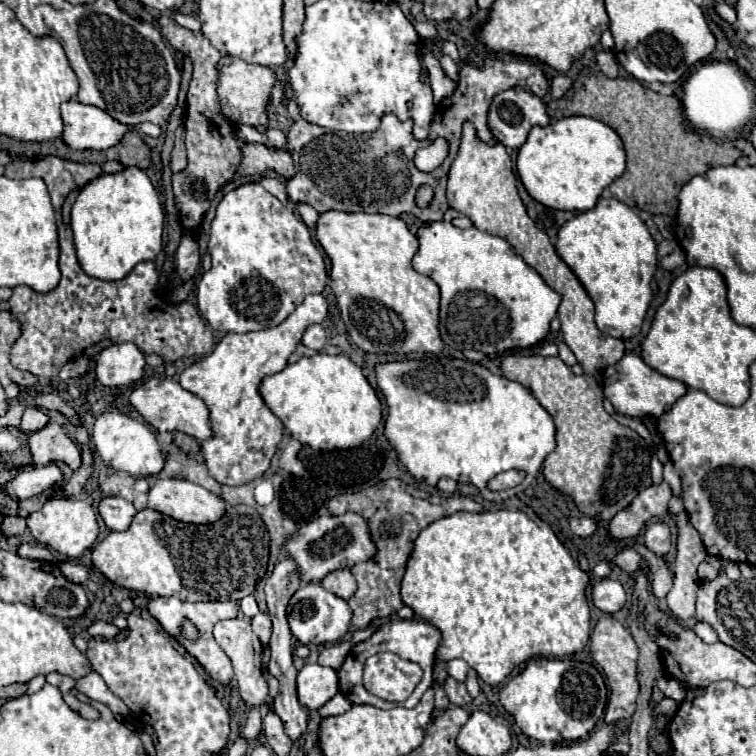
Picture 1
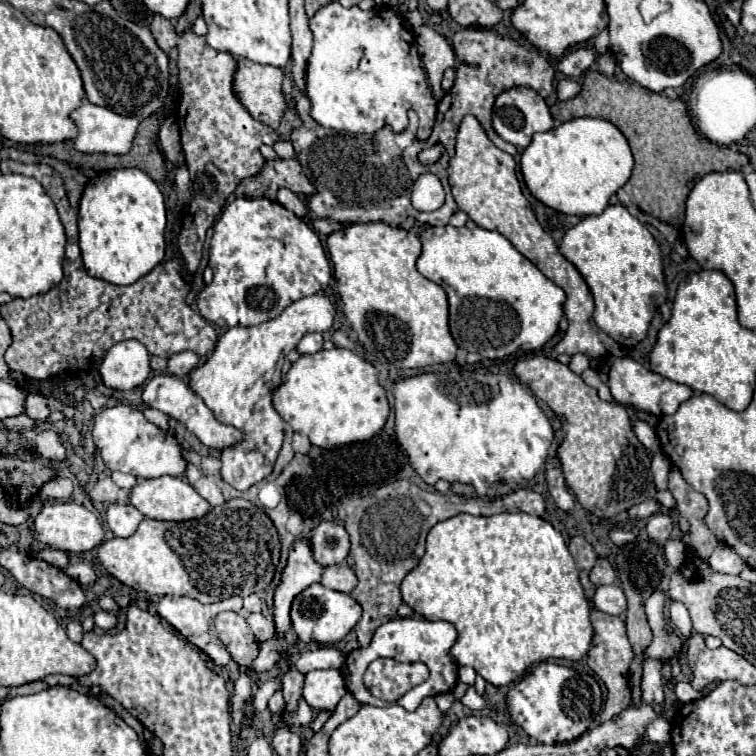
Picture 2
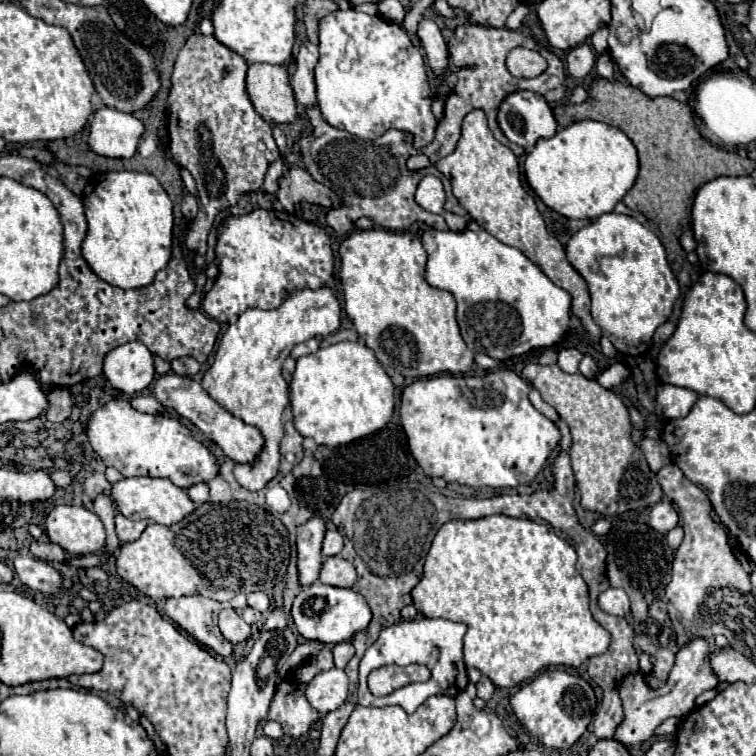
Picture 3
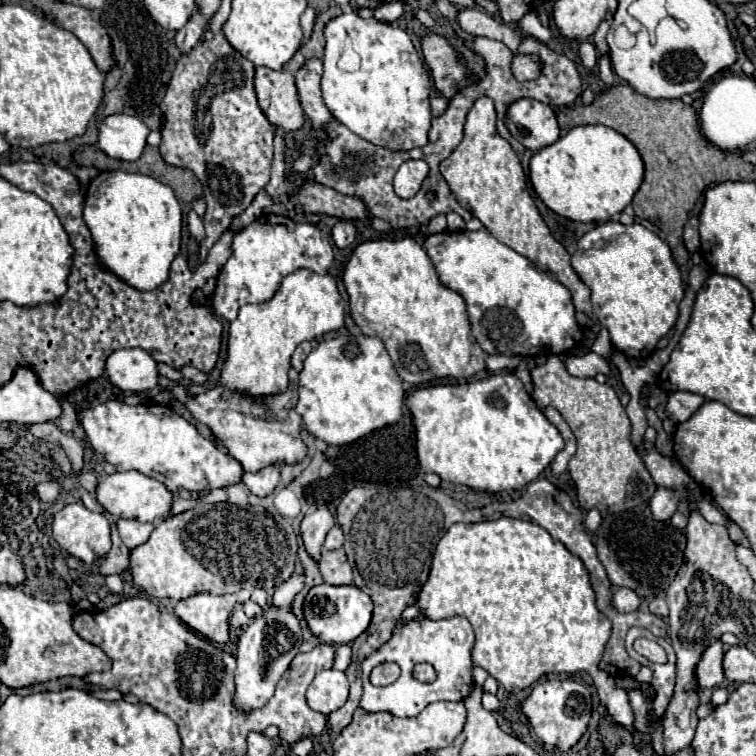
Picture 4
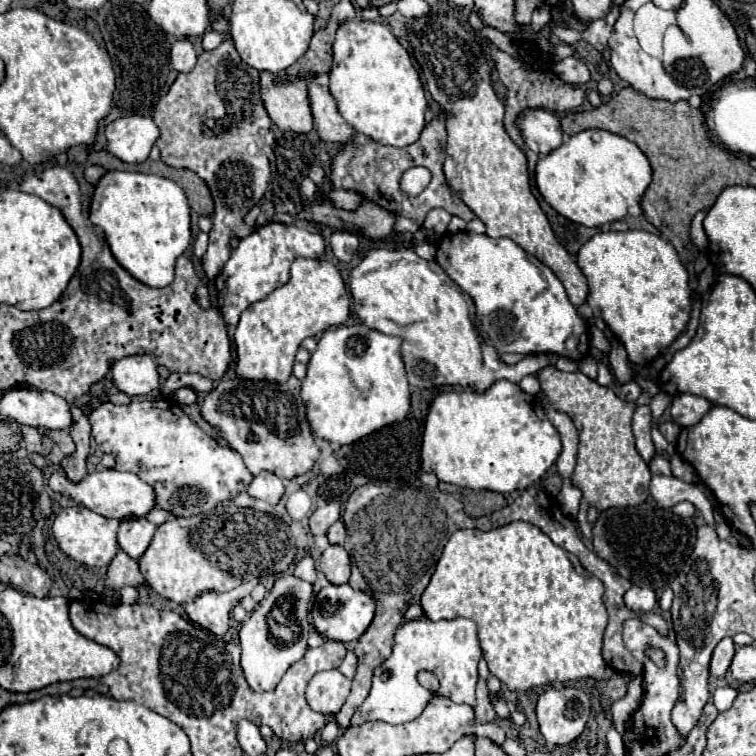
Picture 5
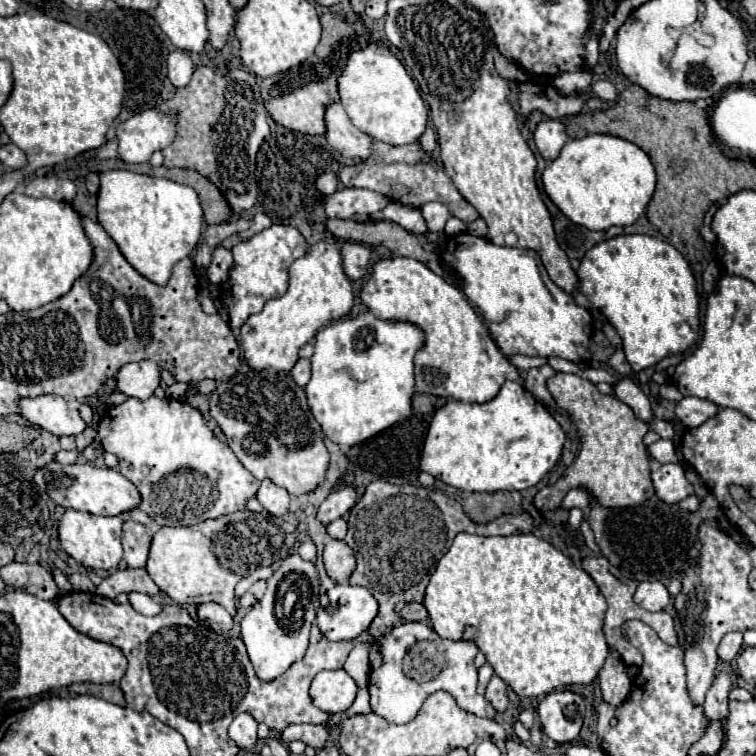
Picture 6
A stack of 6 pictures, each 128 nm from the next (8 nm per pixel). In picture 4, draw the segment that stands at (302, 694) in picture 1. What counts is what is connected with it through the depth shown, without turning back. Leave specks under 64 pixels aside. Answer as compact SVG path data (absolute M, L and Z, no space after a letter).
M334 668L318 672L306 692L308 706L326 716L338 710L346 702L346 698L348 698L348 678L344 672Z

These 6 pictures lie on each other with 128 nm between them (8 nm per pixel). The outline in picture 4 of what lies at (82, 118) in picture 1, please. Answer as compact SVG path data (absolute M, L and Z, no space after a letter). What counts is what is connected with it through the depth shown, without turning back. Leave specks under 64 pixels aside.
M112 114L104 118L104 122L100 124L98 146L110 158L134 162L146 148L148 134L150 128L140 118L126 114Z

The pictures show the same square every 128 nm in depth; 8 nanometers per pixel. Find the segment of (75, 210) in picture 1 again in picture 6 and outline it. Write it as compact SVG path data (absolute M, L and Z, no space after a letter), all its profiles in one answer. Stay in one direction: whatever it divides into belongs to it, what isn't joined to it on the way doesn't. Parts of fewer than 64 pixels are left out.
M114 170L100 174L98 190L98 222L118 244L124 258L150 282L164 286L176 262L188 258L198 246L204 212L198 194L184 184Z

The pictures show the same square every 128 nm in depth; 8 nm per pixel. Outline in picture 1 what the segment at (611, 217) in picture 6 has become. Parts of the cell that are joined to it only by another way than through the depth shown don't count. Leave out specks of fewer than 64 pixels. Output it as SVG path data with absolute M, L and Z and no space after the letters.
M570 116L562 118L548 126L534 126L528 134L526 144L518 150L516 168L522 184L526 186L528 194L538 200L540 204L556 210L570 210L570 212L586 212L596 208L598 198L602 196L602 190L608 188L616 178L620 178L626 170L626 150L620 140L620 136L606 126L604 122L598 122L594 118L586 116Z

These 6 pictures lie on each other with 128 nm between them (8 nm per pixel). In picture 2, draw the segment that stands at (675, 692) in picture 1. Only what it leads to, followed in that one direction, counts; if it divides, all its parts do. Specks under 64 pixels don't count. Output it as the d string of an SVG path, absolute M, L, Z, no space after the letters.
M682 682L682 684L676 684L676 696L678 696L680 702L688 704L688 702L694 702L694 700L702 698L704 694L698 692L698 690L694 690L690 684L684 684L684 682Z

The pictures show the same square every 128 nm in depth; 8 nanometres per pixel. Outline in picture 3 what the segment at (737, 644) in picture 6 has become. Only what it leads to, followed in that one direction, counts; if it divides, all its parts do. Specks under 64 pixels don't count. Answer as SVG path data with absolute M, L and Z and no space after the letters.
M692 640L692 644L678 650L674 668L668 676L668 682L662 688L658 688L658 690L648 688L644 684L640 672L626 676L624 684L620 682L618 690L620 690L620 698L624 698L624 720L622 720L620 728L616 730L614 738L628 746L642 744L644 740L648 740L654 734L656 726L660 726L666 718L670 718L670 716L682 718L682 716L690 714L694 710L696 698L702 692L716 688L718 682L720 680L716 678L712 666L710 666L710 644L706 640Z

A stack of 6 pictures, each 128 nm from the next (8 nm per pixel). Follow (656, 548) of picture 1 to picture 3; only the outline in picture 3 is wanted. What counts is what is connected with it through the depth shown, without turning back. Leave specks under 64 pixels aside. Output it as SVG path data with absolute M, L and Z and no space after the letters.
M660 500L652 510L650 510L650 524L652 528L656 528L658 532L668 532L676 526L678 522L678 514L676 508L670 500Z

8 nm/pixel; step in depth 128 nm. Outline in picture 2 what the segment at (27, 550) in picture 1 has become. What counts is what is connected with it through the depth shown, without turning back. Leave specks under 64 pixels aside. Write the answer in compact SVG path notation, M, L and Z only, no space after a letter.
M42 548L42 550L38 550L38 552L32 552L32 550L30 550L30 554L34 554L34 556L46 560L48 564L52 564L52 566L56 566L56 568L62 568L62 570L64 570L64 568L70 564L70 560L72 560L66 552L54 550L54 548Z

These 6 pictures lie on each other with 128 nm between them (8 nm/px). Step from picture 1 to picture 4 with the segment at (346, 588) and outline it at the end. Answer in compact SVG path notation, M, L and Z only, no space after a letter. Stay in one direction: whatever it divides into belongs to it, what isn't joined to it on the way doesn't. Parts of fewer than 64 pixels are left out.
M342 548L324 552L318 566L326 584L352 584L352 566L348 564L346 552Z

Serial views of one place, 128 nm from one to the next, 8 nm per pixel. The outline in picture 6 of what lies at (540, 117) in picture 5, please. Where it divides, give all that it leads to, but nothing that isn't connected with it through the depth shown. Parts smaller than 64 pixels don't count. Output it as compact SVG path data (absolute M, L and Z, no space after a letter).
M544 120L534 130L534 142L544 160L556 160L562 146L568 142L566 128L560 120Z

